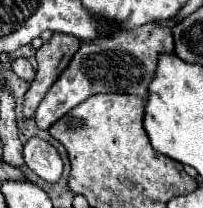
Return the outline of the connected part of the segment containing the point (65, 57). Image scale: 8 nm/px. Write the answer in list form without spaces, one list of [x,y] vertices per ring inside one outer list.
[[[56,32],[50,38],[50,42],[46,42],[40,50],[36,50],[38,68],[36,68],[36,76],[34,76],[32,84],[28,86],[28,90],[24,94],[24,106],[22,106],[24,118],[34,116],[40,100],[46,96],[50,86],[58,80],[58,76],[70,64],[78,46],[80,46],[78,38]]]

